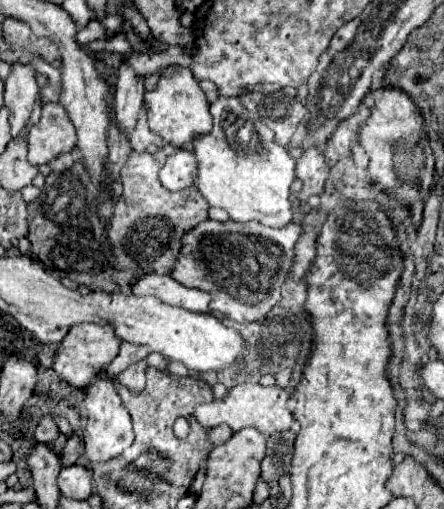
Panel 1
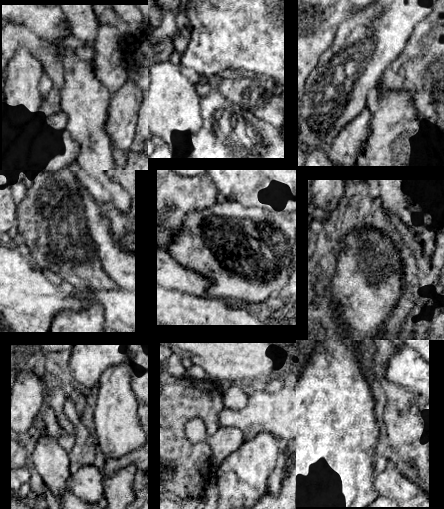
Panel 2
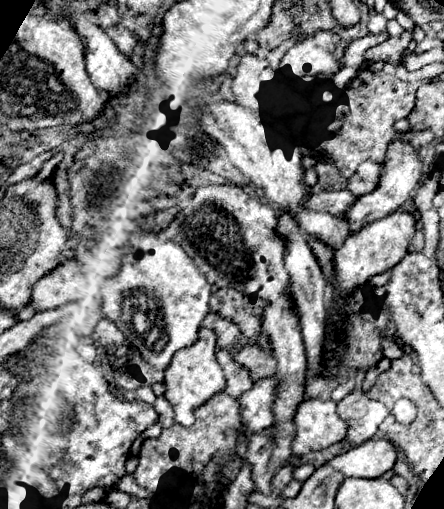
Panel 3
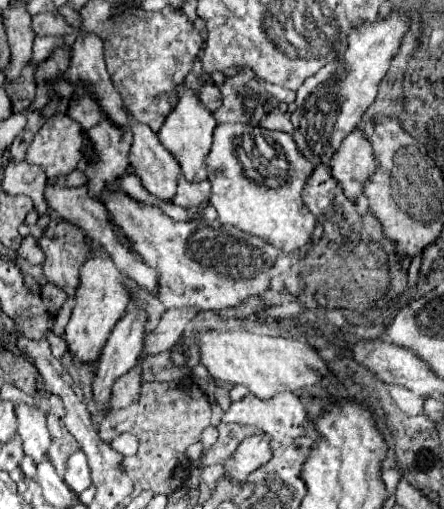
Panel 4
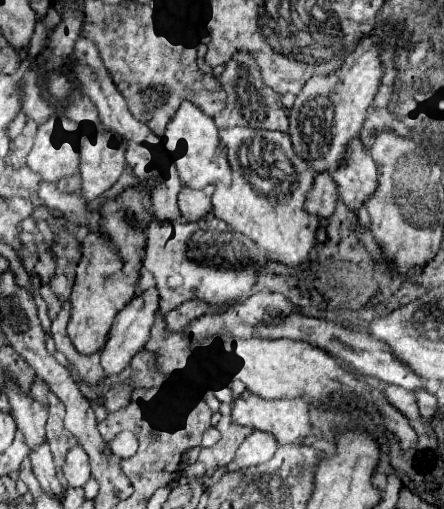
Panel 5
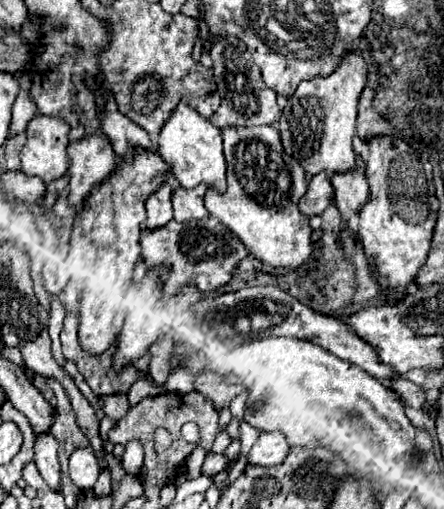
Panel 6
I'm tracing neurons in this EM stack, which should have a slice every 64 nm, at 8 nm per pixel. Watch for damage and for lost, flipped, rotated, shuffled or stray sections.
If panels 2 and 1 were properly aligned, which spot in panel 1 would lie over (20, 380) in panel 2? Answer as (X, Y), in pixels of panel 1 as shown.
(9, 375)

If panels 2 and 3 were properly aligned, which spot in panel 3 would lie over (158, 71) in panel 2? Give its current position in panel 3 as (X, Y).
(186, 422)

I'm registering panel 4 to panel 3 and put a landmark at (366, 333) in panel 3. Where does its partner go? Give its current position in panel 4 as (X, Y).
(57, 249)

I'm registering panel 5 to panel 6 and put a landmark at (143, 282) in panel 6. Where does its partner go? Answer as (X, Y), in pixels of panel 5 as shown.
(152, 285)

